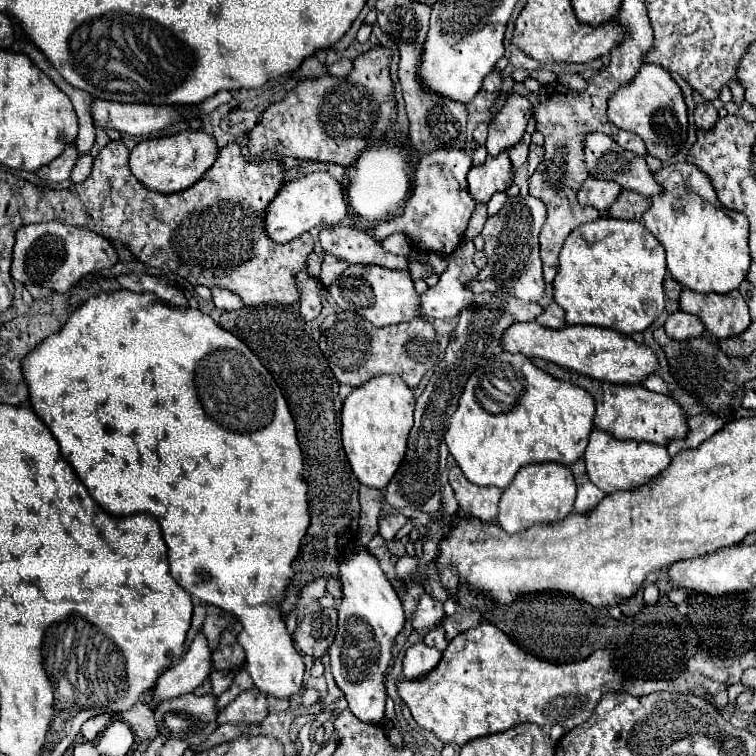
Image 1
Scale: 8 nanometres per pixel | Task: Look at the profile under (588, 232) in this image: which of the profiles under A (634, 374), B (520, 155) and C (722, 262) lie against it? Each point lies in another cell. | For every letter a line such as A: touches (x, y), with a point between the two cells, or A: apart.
A: touches (601, 327)
B: apart
C: touches (660, 244)

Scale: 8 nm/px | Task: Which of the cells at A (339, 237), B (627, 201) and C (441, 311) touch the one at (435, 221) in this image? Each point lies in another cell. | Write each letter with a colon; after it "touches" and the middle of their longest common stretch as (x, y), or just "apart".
A: touches (374, 237)
B: apart
C: touches (457, 248)

